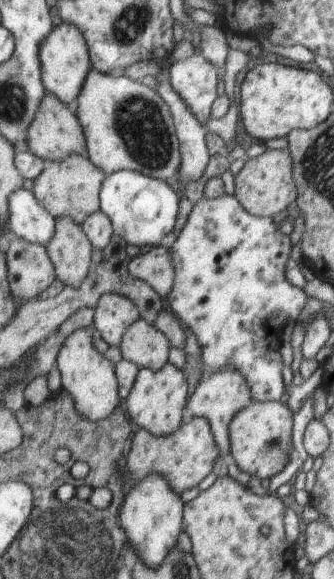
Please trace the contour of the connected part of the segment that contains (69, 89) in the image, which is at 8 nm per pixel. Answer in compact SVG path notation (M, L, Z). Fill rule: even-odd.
M62 23L46 40L42 50L42 61L44 83L48 93L57 95L65 104L78 101L85 90L94 67L86 33L73 23Z

